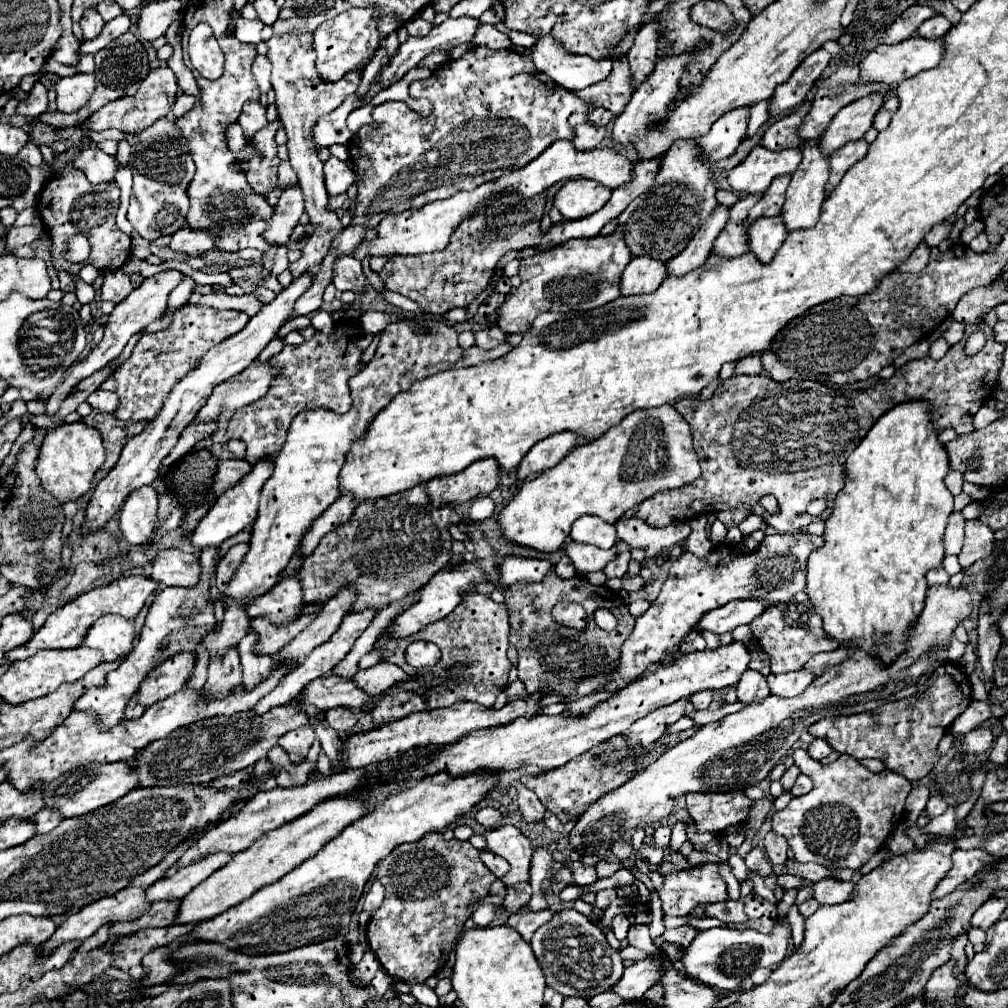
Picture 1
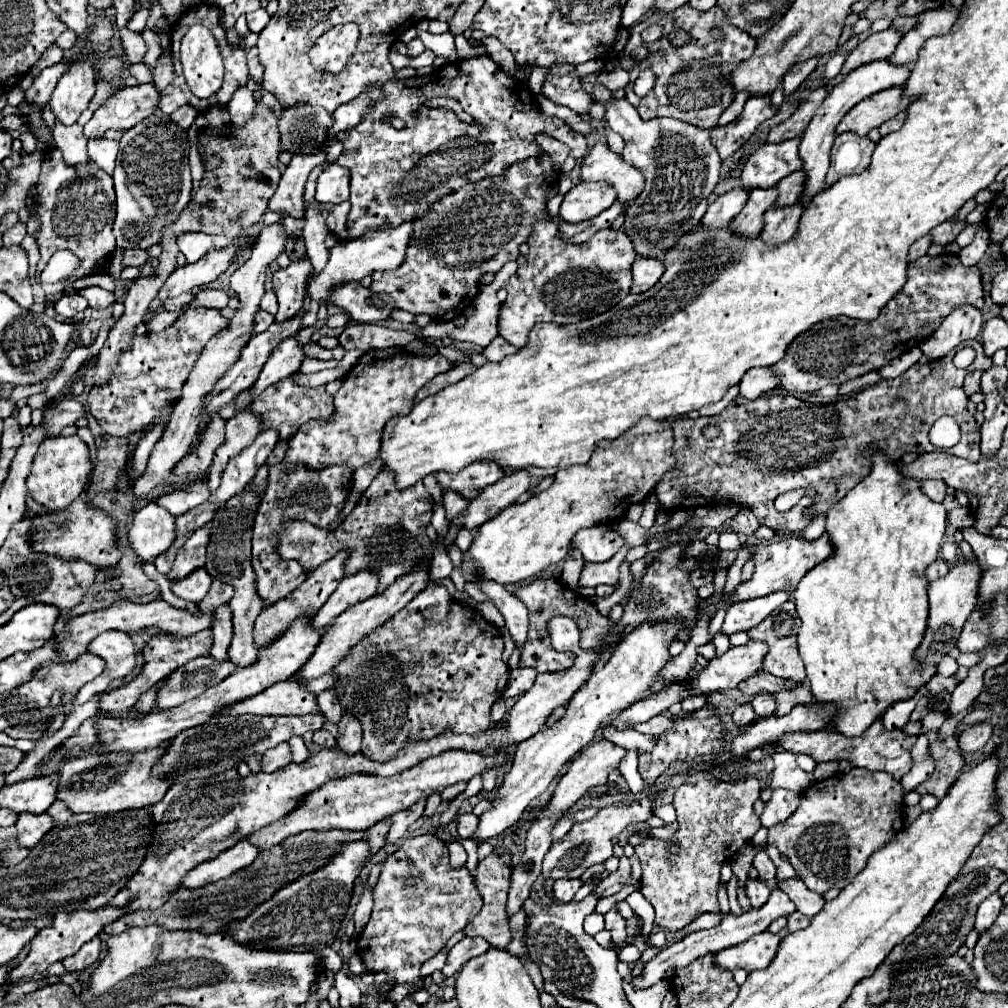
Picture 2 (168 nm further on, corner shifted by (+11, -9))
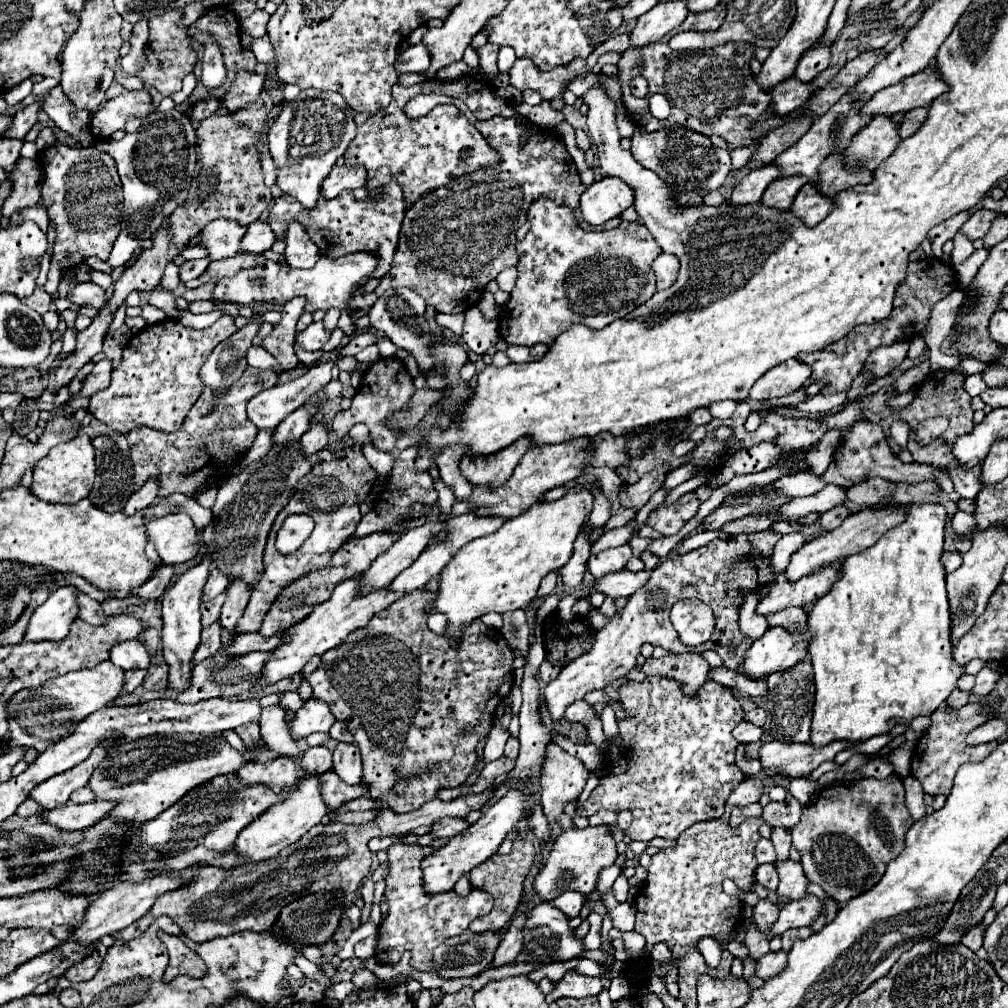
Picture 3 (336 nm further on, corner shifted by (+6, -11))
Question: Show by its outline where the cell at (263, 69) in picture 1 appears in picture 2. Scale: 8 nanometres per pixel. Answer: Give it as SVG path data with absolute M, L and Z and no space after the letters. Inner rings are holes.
M253 46L249 52L247 52L247 64L249 64L249 76L255 80L255 82L261 82L261 76L263 76L263 66L257 58L257 48Z

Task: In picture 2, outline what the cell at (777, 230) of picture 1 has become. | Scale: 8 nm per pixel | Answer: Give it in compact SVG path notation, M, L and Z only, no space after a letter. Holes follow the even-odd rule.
M799 204L769 208L765 212L765 226L763 226L759 238L767 246L777 246L777 244L787 242L795 234L801 214L803 214L803 208Z

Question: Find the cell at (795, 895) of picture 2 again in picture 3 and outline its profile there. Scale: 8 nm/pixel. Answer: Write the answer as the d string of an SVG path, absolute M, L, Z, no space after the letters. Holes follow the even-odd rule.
M778 860L774 862L776 872L780 876L780 884L778 884L778 894L780 896L790 896L792 900L798 900L806 894L806 886L808 886L808 878L802 870L800 862L794 860Z

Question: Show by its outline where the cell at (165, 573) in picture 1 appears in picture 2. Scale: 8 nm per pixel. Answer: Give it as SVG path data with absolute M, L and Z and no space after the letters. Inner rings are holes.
M199 568L199 570L193 570L189 576L173 582L171 590L175 596L179 596L183 600L199 604L205 598L209 586L211 586L211 576L207 574L205 568Z

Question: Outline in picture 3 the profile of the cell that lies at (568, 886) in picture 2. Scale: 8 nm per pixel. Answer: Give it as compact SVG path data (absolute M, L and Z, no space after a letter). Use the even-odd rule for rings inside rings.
M564 892L564 896L558 896L556 900L552 900L552 904L560 912L564 912L564 916L576 918L580 914L582 904L584 904L584 896L580 892Z

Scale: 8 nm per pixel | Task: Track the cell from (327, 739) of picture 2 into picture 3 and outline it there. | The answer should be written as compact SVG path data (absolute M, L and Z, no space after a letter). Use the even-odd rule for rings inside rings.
M314 746L308 748L302 758L300 758L300 768L304 770L304 774L324 774L328 770L332 770L332 754L328 748L324 746Z

